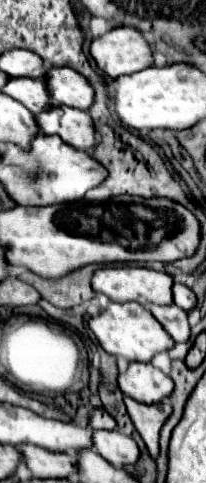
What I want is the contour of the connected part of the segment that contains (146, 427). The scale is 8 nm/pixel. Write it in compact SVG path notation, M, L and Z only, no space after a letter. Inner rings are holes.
M124 396L124 404L128 408L128 414L132 418L134 428L138 430L138 434L142 436L142 440L148 448L148 454L152 458L156 458L160 424L164 424L164 420L168 418L168 412L172 412L170 400L164 398L164 400L154 402L154 404L144 404L144 402L138 402L134 398Z

